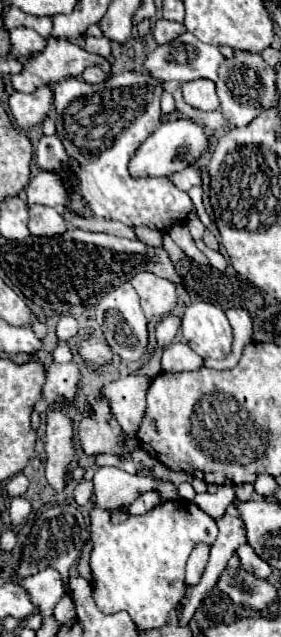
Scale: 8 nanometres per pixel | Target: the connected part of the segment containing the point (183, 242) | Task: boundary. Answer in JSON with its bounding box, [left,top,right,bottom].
[168,223,208,265]

